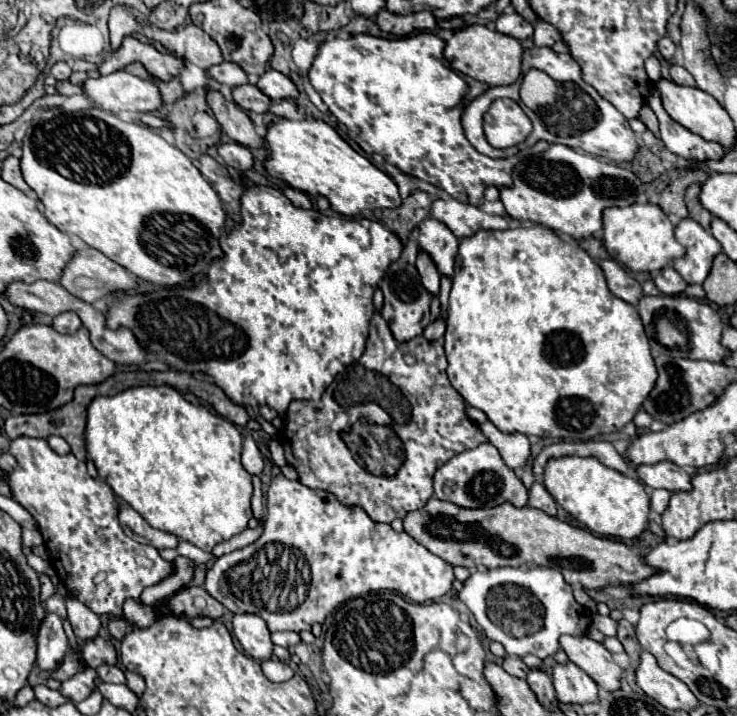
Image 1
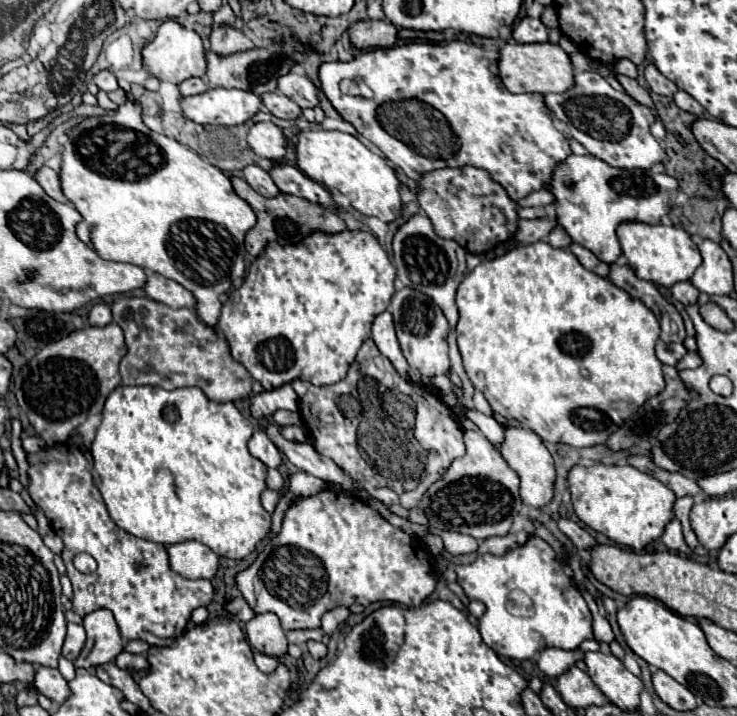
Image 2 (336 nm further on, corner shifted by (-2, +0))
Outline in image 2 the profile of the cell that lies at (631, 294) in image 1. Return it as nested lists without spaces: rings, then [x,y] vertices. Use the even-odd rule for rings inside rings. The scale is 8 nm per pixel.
[[[570,243],[570,247],[568,247],[576,257],[578,257],[578,261],[586,267],[586,269],[590,269],[592,273],[596,273],[596,275],[600,275],[600,277],[608,277],[608,269],[610,269],[610,265],[608,263],[602,263],[592,251],[588,251],[586,247],[582,247],[582,245],[578,245],[578,243]]]

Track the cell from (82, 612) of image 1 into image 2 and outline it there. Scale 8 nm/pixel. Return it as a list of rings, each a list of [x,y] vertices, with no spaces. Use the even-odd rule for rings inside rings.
[[[98,609],[86,615],[84,629],[88,633],[88,639],[80,657],[74,661],[74,667],[92,669],[92,667],[114,661],[124,651],[122,637],[118,633],[114,615],[110,611]]]

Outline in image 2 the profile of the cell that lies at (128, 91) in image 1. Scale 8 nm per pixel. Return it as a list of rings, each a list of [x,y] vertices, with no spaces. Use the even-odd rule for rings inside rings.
[[[210,89],[194,97],[180,99],[182,113],[202,125],[244,125],[258,111],[264,109],[264,103],[258,95],[242,89]]]

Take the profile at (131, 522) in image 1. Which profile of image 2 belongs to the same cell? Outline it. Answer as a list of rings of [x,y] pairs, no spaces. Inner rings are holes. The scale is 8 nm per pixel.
[[[184,541],[166,549],[170,567],[186,579],[212,579],[218,571],[218,555],[198,541]]]

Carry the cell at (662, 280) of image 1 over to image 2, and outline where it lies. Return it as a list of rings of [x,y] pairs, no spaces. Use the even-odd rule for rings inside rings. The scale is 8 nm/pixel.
[[[680,281],[670,291],[672,291],[672,297],[676,301],[680,301],[684,307],[694,305],[698,301],[698,289],[694,289],[694,285],[690,281]]]

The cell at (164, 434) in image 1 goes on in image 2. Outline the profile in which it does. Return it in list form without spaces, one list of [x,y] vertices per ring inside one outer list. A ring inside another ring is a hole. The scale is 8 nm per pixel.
[[[116,387],[114,393],[108,397],[106,405],[104,405],[104,417],[102,423],[96,431],[96,437],[90,446],[90,452],[93,457],[93,477],[94,485],[98,487],[98,491],[102,493],[102,499],[106,503],[106,509],[110,513],[110,517],[114,519],[114,523],[122,529],[126,529],[128,533],[154,541],[154,543],[162,543],[162,545],[172,545],[172,543],[182,543],[182,541],[200,541],[204,545],[208,545],[216,555],[220,557],[228,557],[228,559],[244,559],[248,557],[256,545],[270,533],[270,513],[262,507],[260,503],[260,495],[266,489],[266,465],[252,457],[248,453],[248,439],[252,437],[254,427],[248,419],[244,419],[244,415],[234,407],[234,403],[226,403],[226,405],[218,405],[214,401],[206,401],[206,395],[198,389],[198,387],[182,387],[182,389],[172,389],[166,391],[162,387]],[[98,475],[98,477],[96,477]],[[176,483],[180,483],[180,491],[184,493],[176,493]]]

